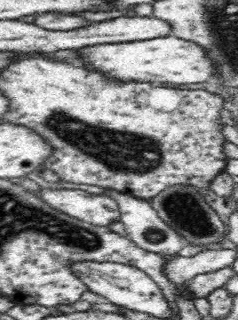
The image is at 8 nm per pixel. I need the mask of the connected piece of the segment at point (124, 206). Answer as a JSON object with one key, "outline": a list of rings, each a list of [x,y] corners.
{"outline":[[[113,191],[110,198],[119,203],[120,221],[124,224],[127,238],[138,248],[163,256],[177,256],[186,244],[183,237],[163,221],[150,203]]]}

